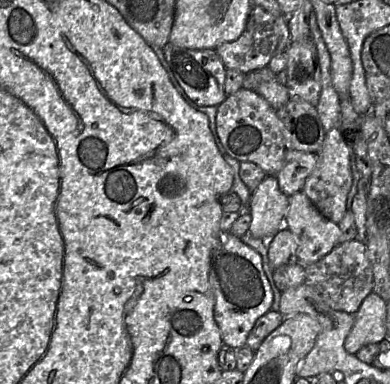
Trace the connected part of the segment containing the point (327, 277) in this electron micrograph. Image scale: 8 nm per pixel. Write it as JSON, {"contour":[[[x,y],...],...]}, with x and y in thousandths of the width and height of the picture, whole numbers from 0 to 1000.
{"contour":[[[900,625],[859,641],[818,680],[782,695],[785,734],[805,747],[854,807],[910,820],[931,781],[956,760],[956,708],[936,630]]]}

